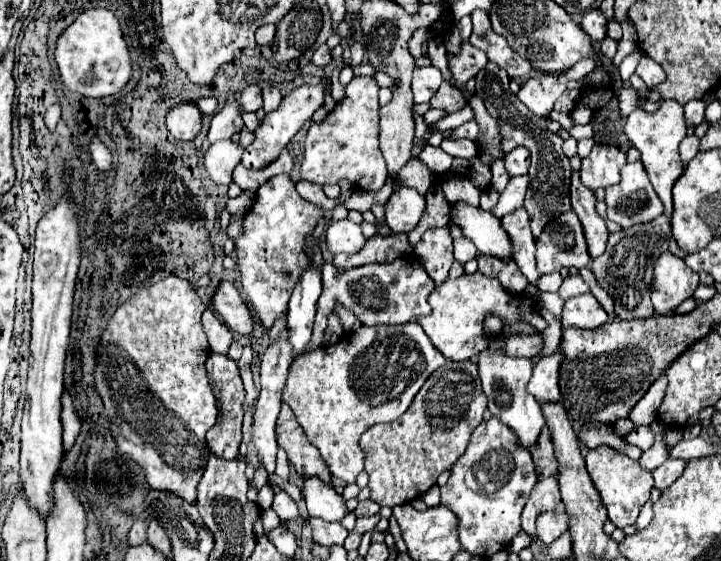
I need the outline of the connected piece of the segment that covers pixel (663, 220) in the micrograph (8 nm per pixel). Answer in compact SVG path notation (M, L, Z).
M663 213L651 223L633 225L629 229L621 229L609 235L607 251L601 257L593 259L591 271L597 283L615 299L615 315L619 319L645 319L655 313L651 305L653 267L655 261L661 257L661 253L669 249L669 241L671 241L671 223Z

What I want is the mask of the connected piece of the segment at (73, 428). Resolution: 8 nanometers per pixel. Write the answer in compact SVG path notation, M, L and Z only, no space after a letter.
M67 389L61 395L61 425L63 425L63 455L75 445L77 435L81 433L81 419L75 411L73 399Z

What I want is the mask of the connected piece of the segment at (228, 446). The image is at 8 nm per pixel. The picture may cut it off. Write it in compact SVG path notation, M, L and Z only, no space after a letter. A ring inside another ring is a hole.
M215 355L207 359L207 375L211 389L217 397L219 403L219 421L215 427L207 431L207 447L213 455L223 457L223 459L235 459L239 455L239 443L241 443L241 421L243 421L243 399L245 399L245 389L241 383L241 375L237 369L237 363L225 355Z

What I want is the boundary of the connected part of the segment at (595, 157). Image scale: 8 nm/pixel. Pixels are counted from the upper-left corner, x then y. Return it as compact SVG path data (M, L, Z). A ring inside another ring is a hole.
M597 143L593 145L591 153L583 159L581 165L581 181L589 189L599 189L607 185L615 185L619 177L619 169L627 163L627 155L611 145L611 143Z

